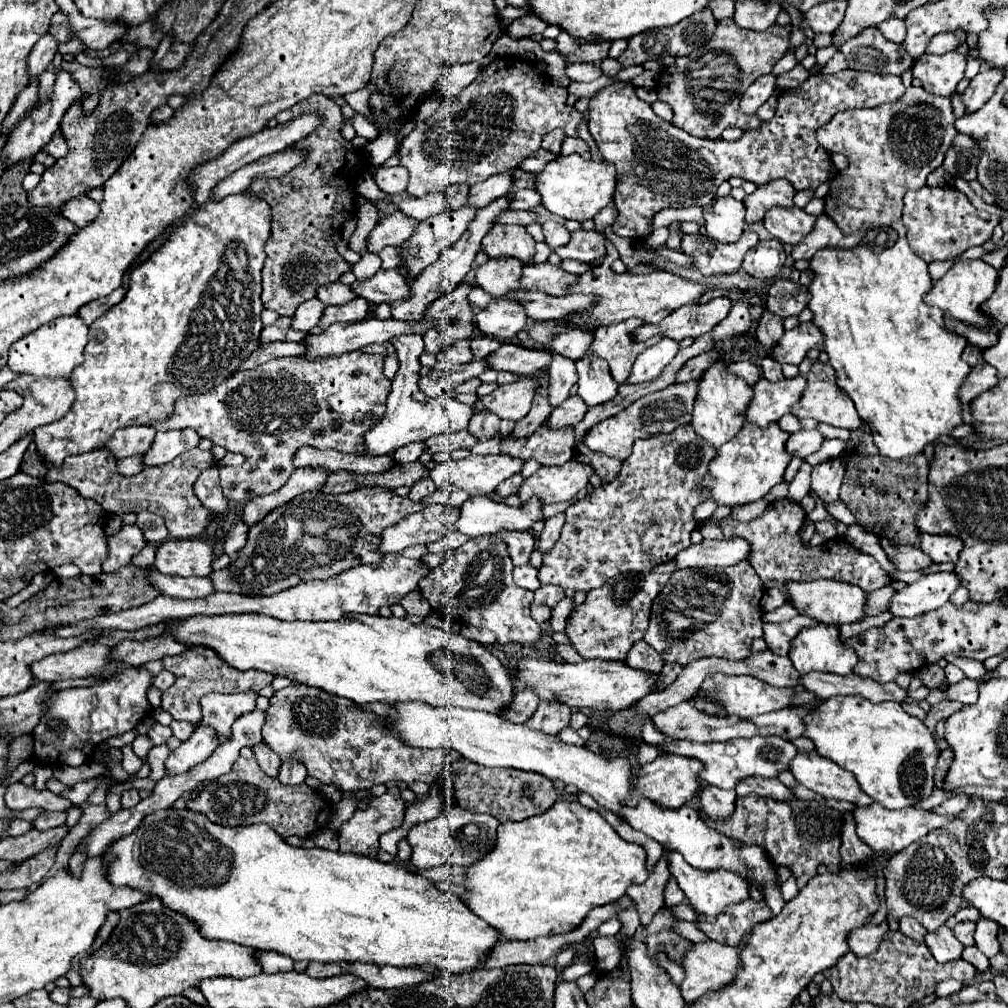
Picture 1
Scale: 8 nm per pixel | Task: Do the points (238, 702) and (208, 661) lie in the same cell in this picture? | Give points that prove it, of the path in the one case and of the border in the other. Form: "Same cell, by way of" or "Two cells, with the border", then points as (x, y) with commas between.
Two cells, with the border (200, 724), (200, 720), (202, 719), (202, 707), (200, 706), (200, 700), (205, 695), (208, 695), (209, 693), (233, 694), (247, 691), (259, 692)

